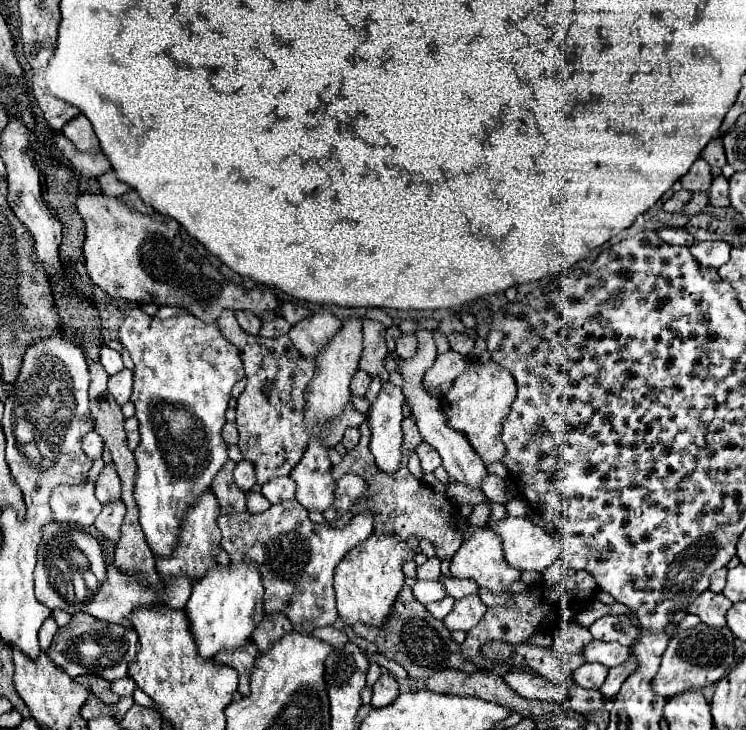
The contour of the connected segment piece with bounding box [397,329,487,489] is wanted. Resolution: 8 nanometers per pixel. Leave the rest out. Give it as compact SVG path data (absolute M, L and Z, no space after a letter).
M421 329L421 331L415 331L417 335L417 353L411 357L411 359L399 359L397 361L397 367L399 367L399 373L403 375L403 395L405 395L405 401L407 405L411 407L411 415L415 417L417 421L417 427L419 427L419 433L423 437L425 443L429 443L443 459L443 467L445 471L455 477L459 483L463 485L469 485L473 489L479 489L481 485L481 477L487 475L487 469L485 469L485 463L481 461L481 457L477 457L475 449L469 445L469 441L465 439L465 435L457 433L455 429L451 429L447 425L447 417L445 413L441 411L439 407L439 399L431 397L425 389L423 389L423 375L425 371L435 363L437 359L437 349L435 349L435 341L433 341L433 333L427 331L427 329Z

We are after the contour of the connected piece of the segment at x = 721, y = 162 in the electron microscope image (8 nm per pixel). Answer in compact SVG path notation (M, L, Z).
M715 137L703 151L701 151L701 157L711 165L711 167L717 167L717 169L723 169L725 167L725 153L723 153L723 139L721 137Z

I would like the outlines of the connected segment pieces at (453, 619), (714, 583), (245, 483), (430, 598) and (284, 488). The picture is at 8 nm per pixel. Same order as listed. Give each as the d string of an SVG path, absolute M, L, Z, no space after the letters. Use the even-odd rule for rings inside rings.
M473 593L469 597L463 597L463 599L455 601L453 611L443 619L443 623L445 623L445 627L449 631L457 631L457 629L469 631L469 629L473 629L481 621L485 609L487 607L479 599L479 595Z
M723 567L723 569L719 569L717 573L713 573L713 579L711 579L711 585L709 585L709 589L711 591L715 591L715 593L719 593L723 587L725 587L725 581L727 581L727 567Z
M239 461L237 467L235 467L235 471L233 471L233 479L235 479L235 483L237 483L239 489L251 491L253 485L257 483L255 481L255 469L253 469L253 465L247 463L247 461Z
M417 579L415 585L413 585L413 595L419 603L427 605L427 603L443 599L447 593L445 593L445 587L443 587L441 581L421 581L421 579Z
M273 477L263 485L261 493L271 503L281 503L281 501L287 501L287 499L295 497L295 483L293 483L291 477Z

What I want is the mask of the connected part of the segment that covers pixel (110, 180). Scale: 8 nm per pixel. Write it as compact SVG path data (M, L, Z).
M109 171L105 175L99 177L99 183L101 183L101 189L105 195L113 195L113 197L119 197L119 195L125 195L131 191L131 187L127 183L121 183L117 177L115 177L115 171Z

